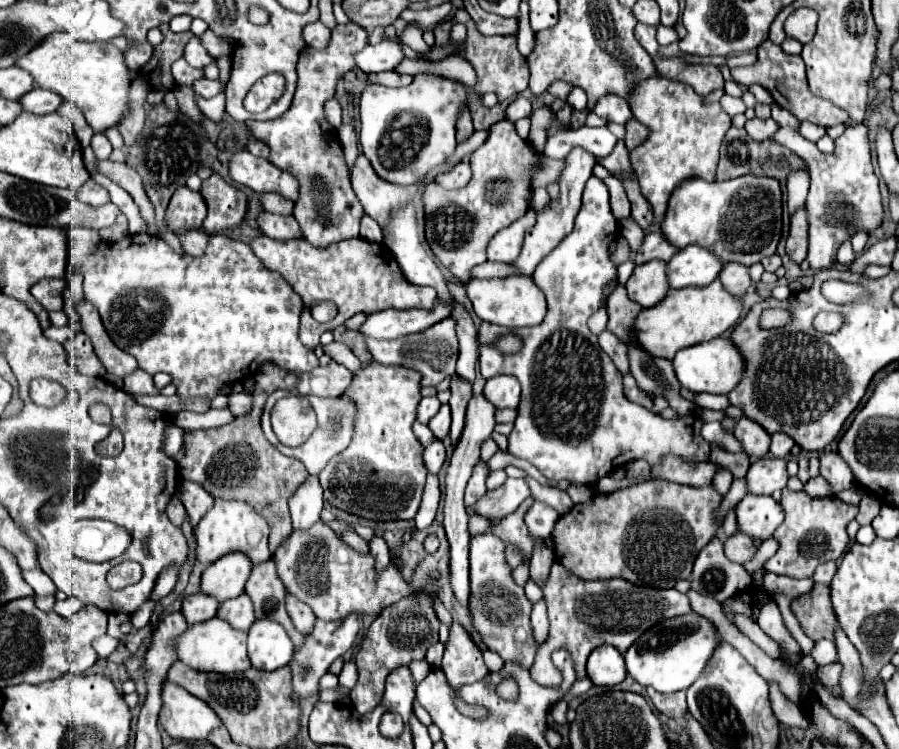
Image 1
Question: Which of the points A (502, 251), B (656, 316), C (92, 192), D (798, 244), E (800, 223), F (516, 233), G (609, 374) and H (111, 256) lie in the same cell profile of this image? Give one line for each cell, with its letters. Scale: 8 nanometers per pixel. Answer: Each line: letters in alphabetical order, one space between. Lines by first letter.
A F
B
C
D E
G
H

